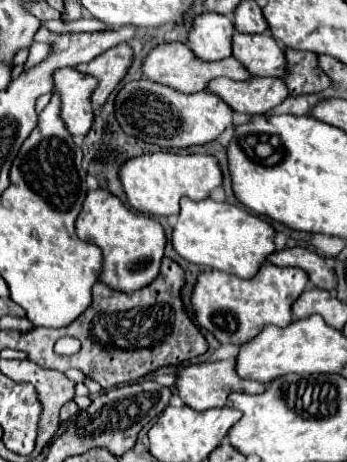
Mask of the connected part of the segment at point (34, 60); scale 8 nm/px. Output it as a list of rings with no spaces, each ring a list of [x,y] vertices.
[[[35,41],[33,47],[29,49],[29,59],[27,59],[27,63],[23,65],[23,71],[27,71],[29,67],[35,67],[37,63],[45,61],[47,55],[51,55],[51,53],[49,53],[49,43],[37,43],[37,41]]]

